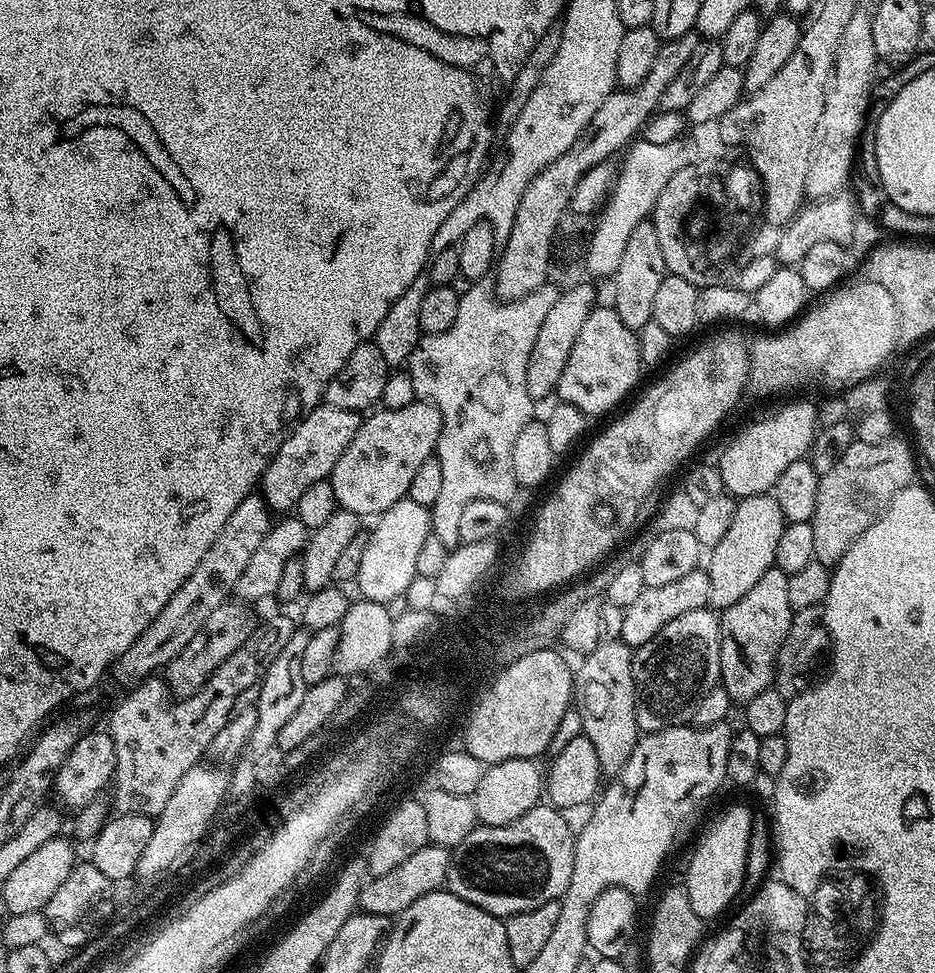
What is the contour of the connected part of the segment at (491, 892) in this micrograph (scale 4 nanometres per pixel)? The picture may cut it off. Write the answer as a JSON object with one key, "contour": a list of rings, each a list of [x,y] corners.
{"contour":[[[541,802],[522,814],[522,818],[506,826],[480,824],[466,837],[466,842],[451,849],[450,866],[444,879],[447,891],[501,918],[513,916],[522,910],[534,910],[534,906],[542,906],[551,900],[559,900],[566,886],[570,886],[570,874],[574,874],[576,845],[574,828],[568,825],[564,816],[567,815],[561,809]]]}

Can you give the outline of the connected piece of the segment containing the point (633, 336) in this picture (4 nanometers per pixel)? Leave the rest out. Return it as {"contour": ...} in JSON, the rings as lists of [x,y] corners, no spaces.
{"contour":[[[607,307],[593,308],[590,318],[586,318],[555,391],[561,401],[576,406],[587,418],[604,416],[611,408],[619,409],[633,395],[632,387],[642,373],[639,335],[618,318],[615,307]]]}

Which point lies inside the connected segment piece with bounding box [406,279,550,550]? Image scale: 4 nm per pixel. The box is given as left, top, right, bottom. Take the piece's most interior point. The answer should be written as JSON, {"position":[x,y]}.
{"position":[474,373]}

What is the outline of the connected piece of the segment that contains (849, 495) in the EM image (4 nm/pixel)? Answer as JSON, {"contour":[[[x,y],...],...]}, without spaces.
{"contour":[[[893,438],[886,442],[862,442],[853,439],[852,444],[834,462],[834,467],[826,470],[826,474],[820,476],[818,482],[818,502],[814,502],[814,514],[810,521],[814,530],[814,554],[819,564],[835,566],[840,563],[846,550],[854,546],[854,542],[876,520],[877,516],[887,508],[888,504],[908,484],[913,483],[917,475],[917,461],[914,459],[913,449],[904,440]]]}

